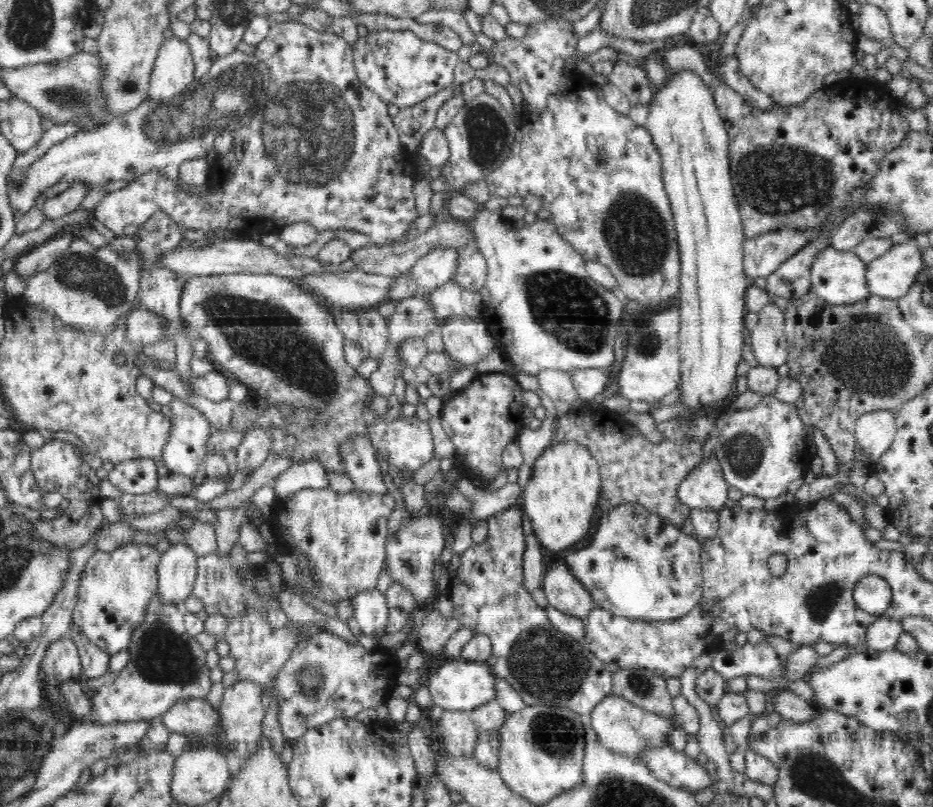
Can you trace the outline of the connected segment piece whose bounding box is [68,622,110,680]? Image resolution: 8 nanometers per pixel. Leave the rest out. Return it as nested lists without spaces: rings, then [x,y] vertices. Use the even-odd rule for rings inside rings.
[[[70,622],[70,631],[68,637],[74,641],[77,646],[81,665],[83,670],[83,678],[96,678],[99,676],[104,676],[106,672],[109,672],[109,660],[110,655],[104,652],[98,646],[94,646],[90,642],[85,634],[80,634],[73,626],[73,622]]]

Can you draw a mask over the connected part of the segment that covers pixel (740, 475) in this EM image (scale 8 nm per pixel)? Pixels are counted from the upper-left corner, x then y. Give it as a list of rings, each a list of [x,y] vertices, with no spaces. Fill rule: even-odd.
[[[774,395],[765,396],[750,410],[724,414],[725,424],[714,443],[713,457],[719,460],[729,487],[763,499],[782,496],[791,482],[805,476],[811,467],[806,426],[795,404],[780,402]]]

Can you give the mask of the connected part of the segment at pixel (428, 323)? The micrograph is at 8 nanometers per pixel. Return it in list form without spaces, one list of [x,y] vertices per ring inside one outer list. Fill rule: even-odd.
[[[423,296],[404,298],[395,303],[395,312],[388,318],[388,335],[393,345],[401,343],[408,338],[423,338],[430,332],[440,332],[443,320],[436,317],[433,303],[427,302]]]

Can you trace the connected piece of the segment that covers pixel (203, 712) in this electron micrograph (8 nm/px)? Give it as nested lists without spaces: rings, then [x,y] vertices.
[[[190,698],[174,704],[170,710],[162,714],[162,722],[168,733],[206,736],[218,730],[218,709],[206,700]]]

